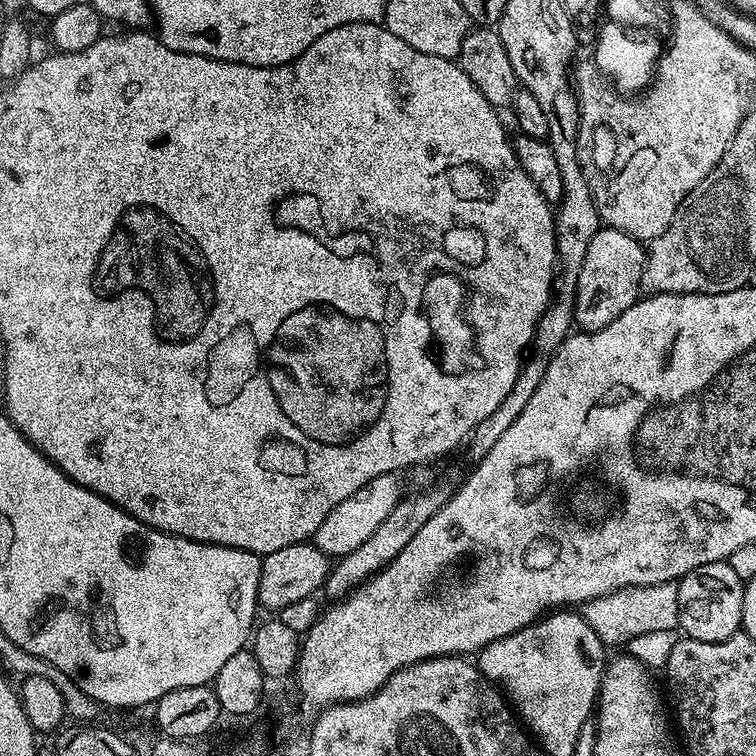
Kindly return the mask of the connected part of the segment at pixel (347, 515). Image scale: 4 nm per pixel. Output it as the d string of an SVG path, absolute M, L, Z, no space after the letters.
M392 472L378 475L366 486L355 491L350 498L340 502L315 532L312 542L316 548L330 558L341 558L362 546L403 498L400 479L397 473Z

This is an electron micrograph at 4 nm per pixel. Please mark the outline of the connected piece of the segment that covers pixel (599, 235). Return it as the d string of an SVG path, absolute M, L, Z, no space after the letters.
M604 226L594 234L590 250L586 250L586 262L582 262L582 270L578 274L574 324L579 331L602 330L610 326L614 318L630 310L642 292L645 259L645 245L617 228Z

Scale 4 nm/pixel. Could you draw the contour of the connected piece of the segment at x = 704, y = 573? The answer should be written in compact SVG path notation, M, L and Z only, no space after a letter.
M723 560L710 562L706 566L698 566L690 570L685 576L681 576L676 589L678 590L678 628L687 639L698 642L722 642L726 638L737 635L744 623L744 586L745 581L730 570L730 566Z

